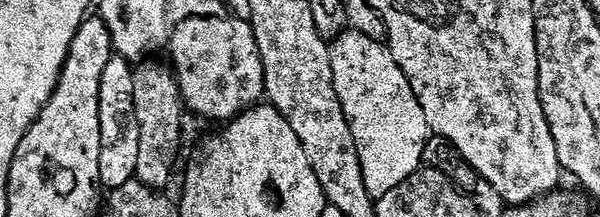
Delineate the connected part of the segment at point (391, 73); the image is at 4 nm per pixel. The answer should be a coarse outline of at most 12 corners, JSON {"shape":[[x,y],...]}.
{"shape":[[331,41],[373,198],[424,164],[426,114],[387,43]]}

